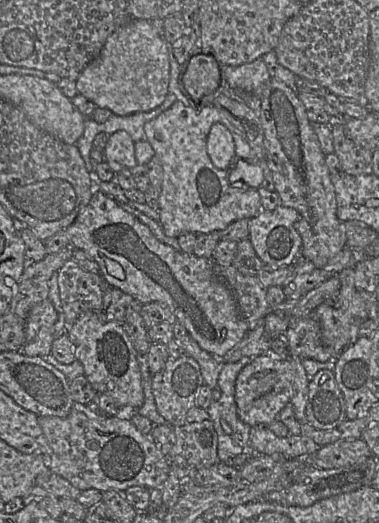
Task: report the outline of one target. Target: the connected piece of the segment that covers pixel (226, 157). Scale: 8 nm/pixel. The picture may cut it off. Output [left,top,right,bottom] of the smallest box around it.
[208,123,238,169]

